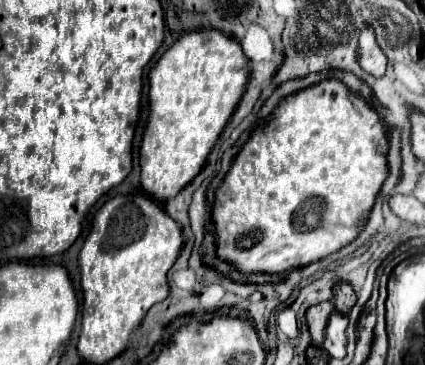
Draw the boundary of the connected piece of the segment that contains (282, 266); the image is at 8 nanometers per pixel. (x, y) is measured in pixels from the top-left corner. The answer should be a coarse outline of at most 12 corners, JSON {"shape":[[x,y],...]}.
{"shape":[[340,80],[290,94],[216,190],[216,254],[302,268],[362,232],[380,116]]}

